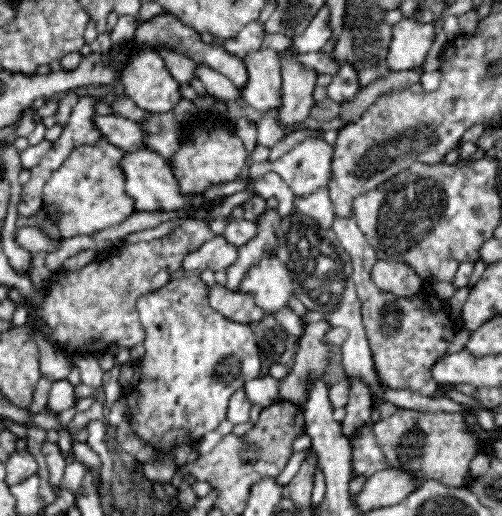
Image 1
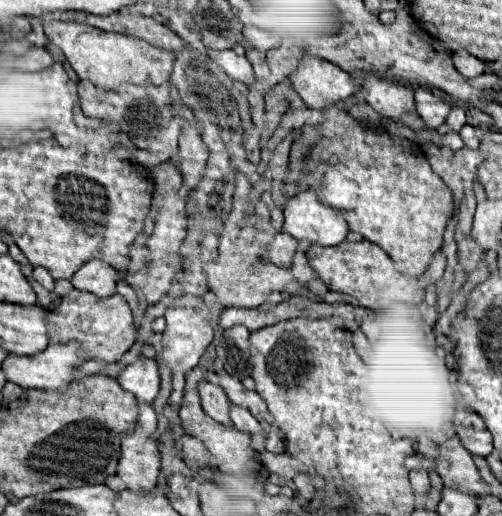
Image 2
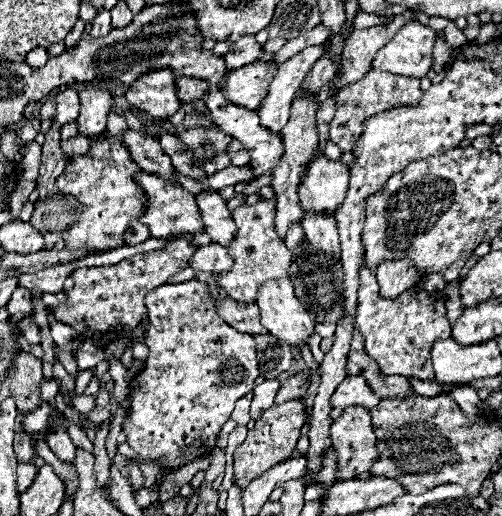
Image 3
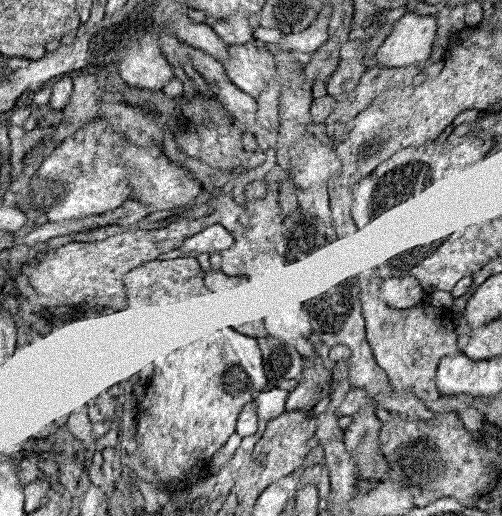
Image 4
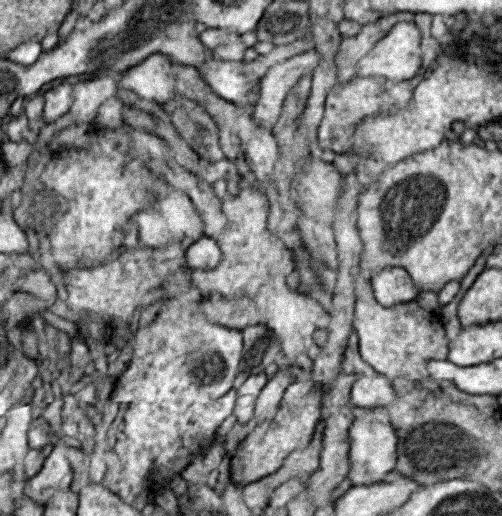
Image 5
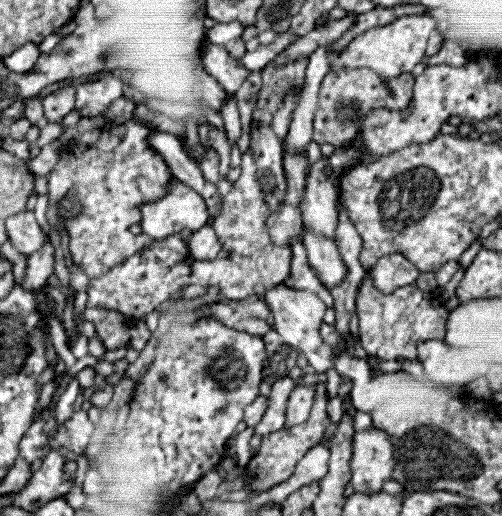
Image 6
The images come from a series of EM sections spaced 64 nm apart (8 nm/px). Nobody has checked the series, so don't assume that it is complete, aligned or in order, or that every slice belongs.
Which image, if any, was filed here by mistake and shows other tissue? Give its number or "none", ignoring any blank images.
none

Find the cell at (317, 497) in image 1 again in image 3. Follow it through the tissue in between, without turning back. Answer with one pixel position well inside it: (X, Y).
(257, 494)

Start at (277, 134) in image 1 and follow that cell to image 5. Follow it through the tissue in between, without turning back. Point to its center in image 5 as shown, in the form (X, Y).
(282, 76)

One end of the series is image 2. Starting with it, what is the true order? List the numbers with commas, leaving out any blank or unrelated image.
2, 6, 5, 3, 4, 1

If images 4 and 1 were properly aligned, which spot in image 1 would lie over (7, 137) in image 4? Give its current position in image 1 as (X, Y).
(14, 150)

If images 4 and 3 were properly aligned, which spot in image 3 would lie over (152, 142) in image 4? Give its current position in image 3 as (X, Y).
(151, 163)

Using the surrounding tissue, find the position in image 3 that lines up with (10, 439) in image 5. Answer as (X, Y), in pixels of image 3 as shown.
(0, 453)

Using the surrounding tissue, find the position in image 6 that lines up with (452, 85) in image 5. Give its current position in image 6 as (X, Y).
(452, 80)

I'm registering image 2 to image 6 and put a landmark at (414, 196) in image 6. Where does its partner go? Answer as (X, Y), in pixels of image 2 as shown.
(76, 202)

